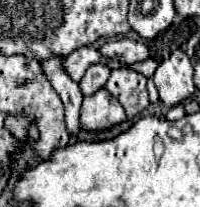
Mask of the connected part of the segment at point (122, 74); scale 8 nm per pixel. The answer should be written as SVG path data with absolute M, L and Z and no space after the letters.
M113 70L105 88L121 102L127 118L133 118L149 106L145 82L147 78L135 70Z

